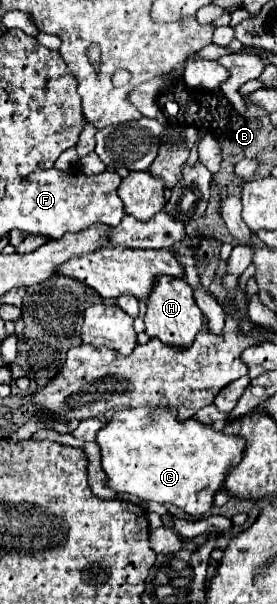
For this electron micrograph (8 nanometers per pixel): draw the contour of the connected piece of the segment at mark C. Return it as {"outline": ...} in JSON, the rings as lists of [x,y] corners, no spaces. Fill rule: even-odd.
{"outline":[[[145,408],[115,412],[97,432],[95,442],[101,448],[101,468],[107,476],[107,486],[145,502],[175,504],[191,516],[209,512],[215,492],[223,488],[225,472],[241,460],[245,446],[243,438],[217,432],[193,418],[177,420],[171,410],[149,416]]]}

